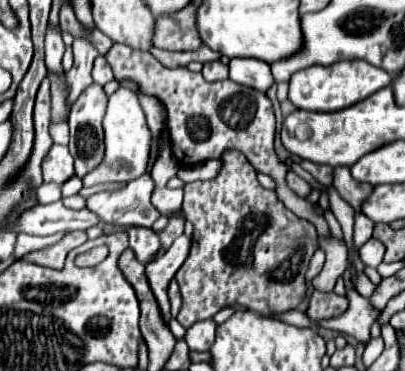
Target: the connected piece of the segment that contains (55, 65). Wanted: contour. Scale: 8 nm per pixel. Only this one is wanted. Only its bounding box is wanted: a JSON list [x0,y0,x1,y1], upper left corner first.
[45,29,65,75]

